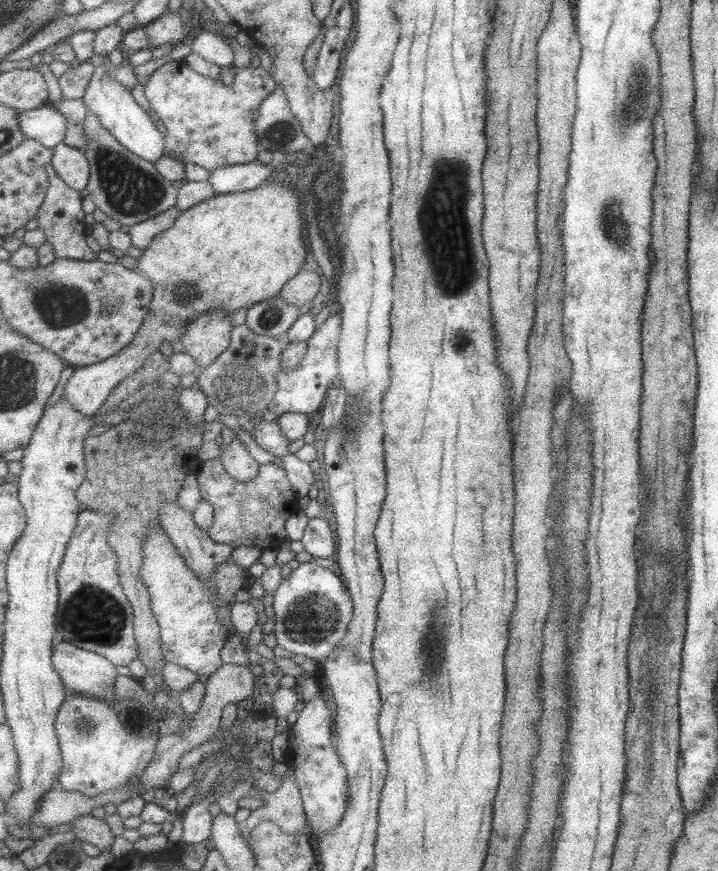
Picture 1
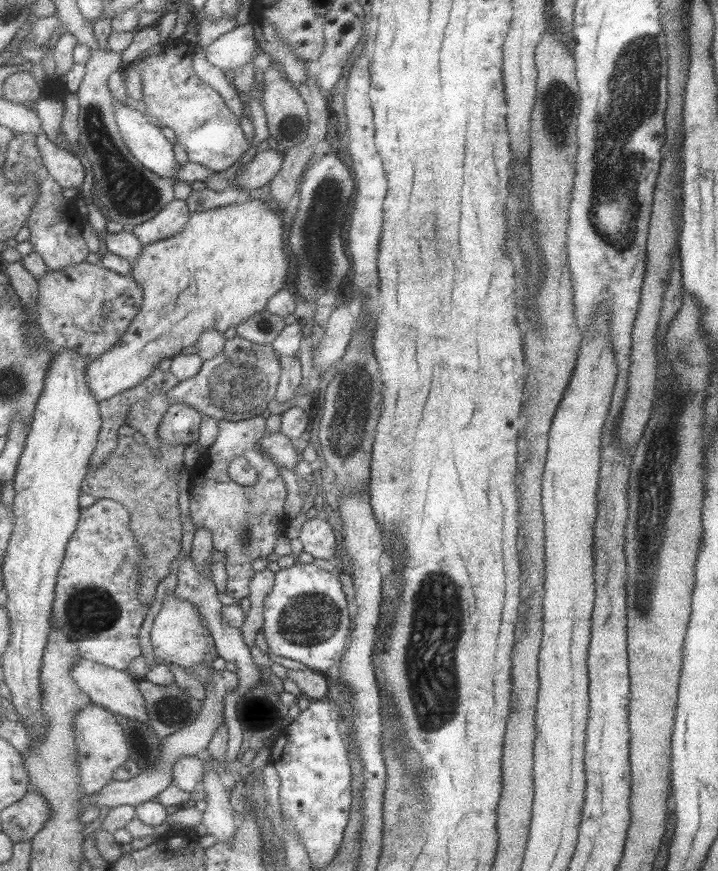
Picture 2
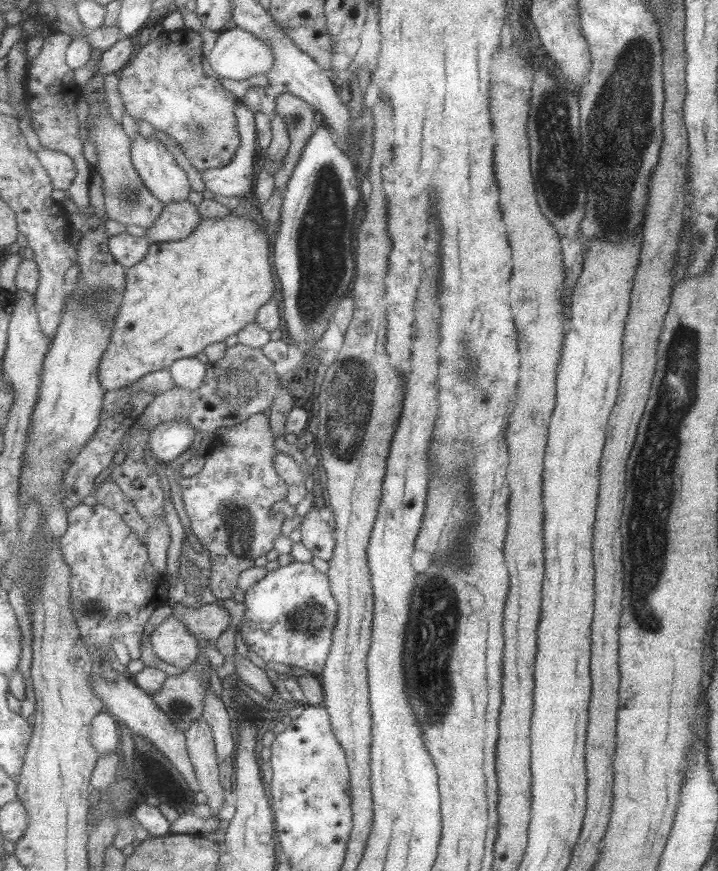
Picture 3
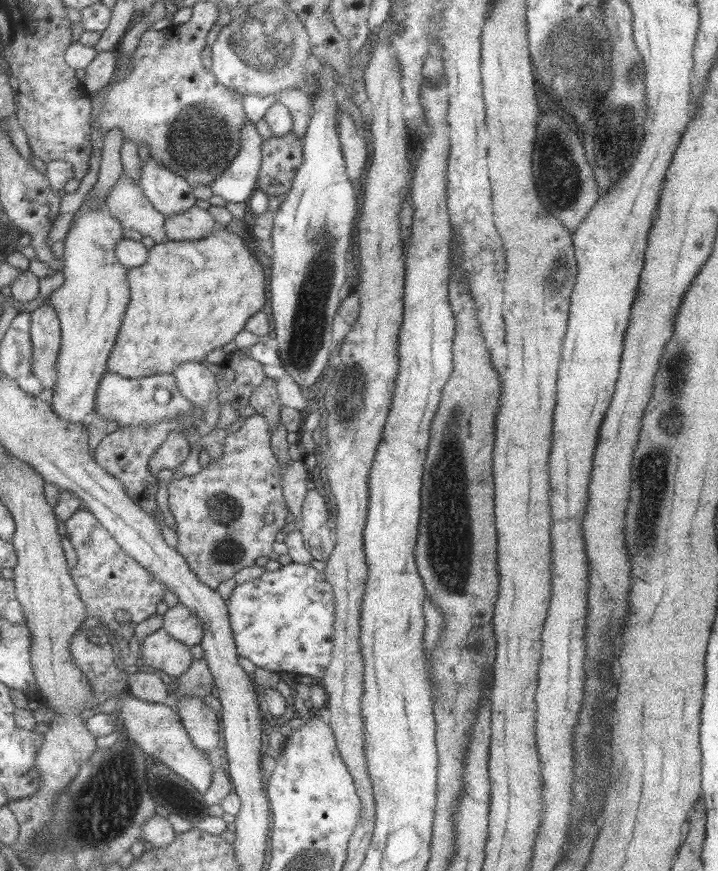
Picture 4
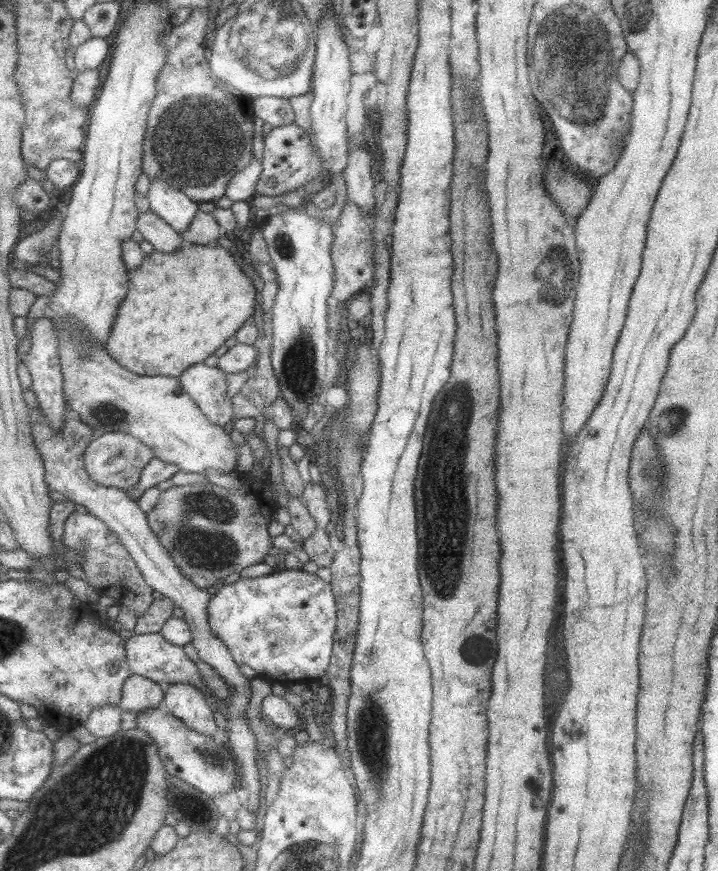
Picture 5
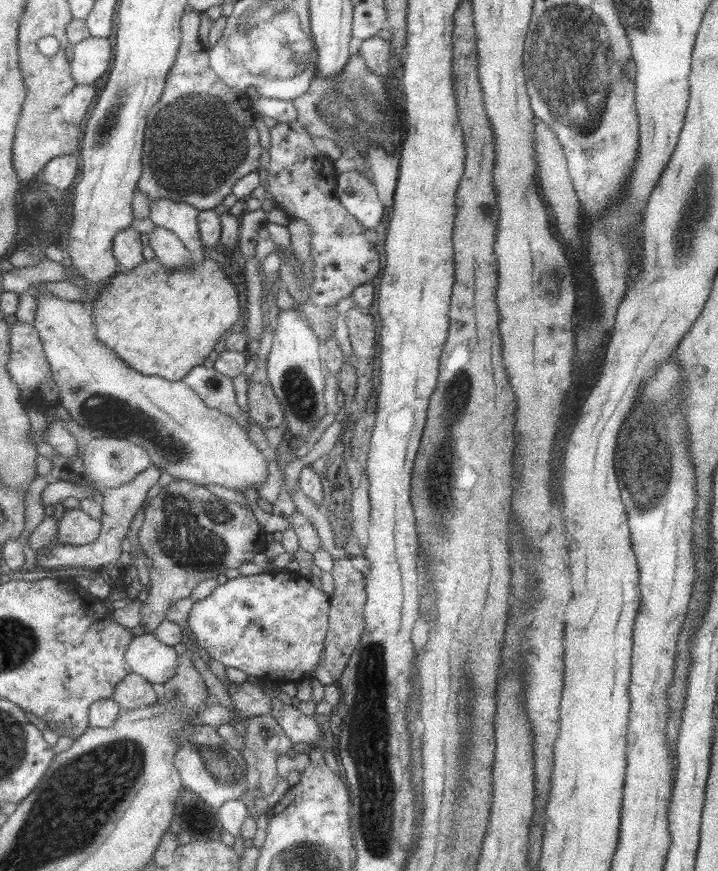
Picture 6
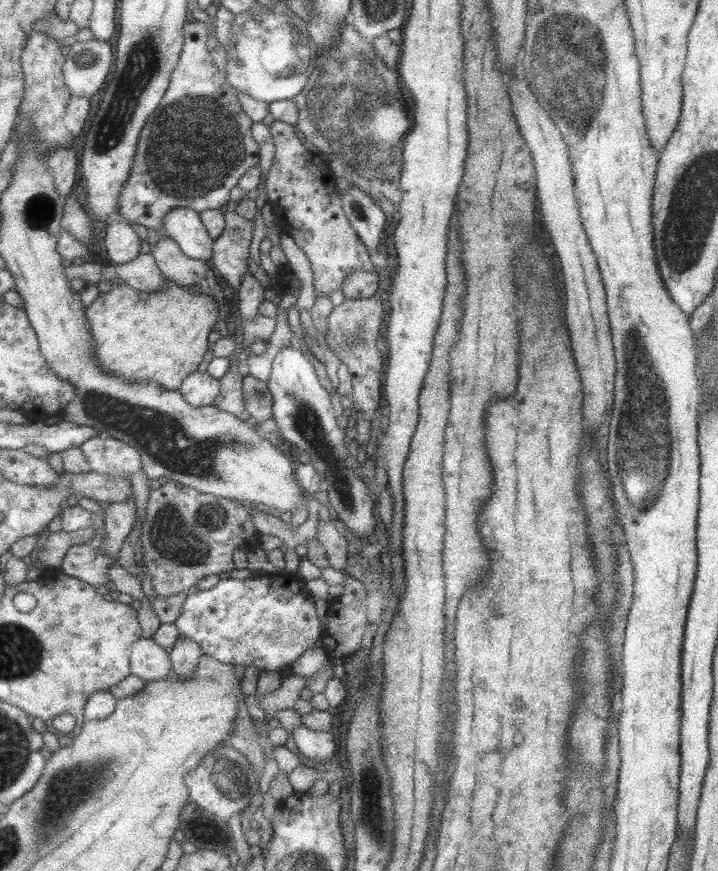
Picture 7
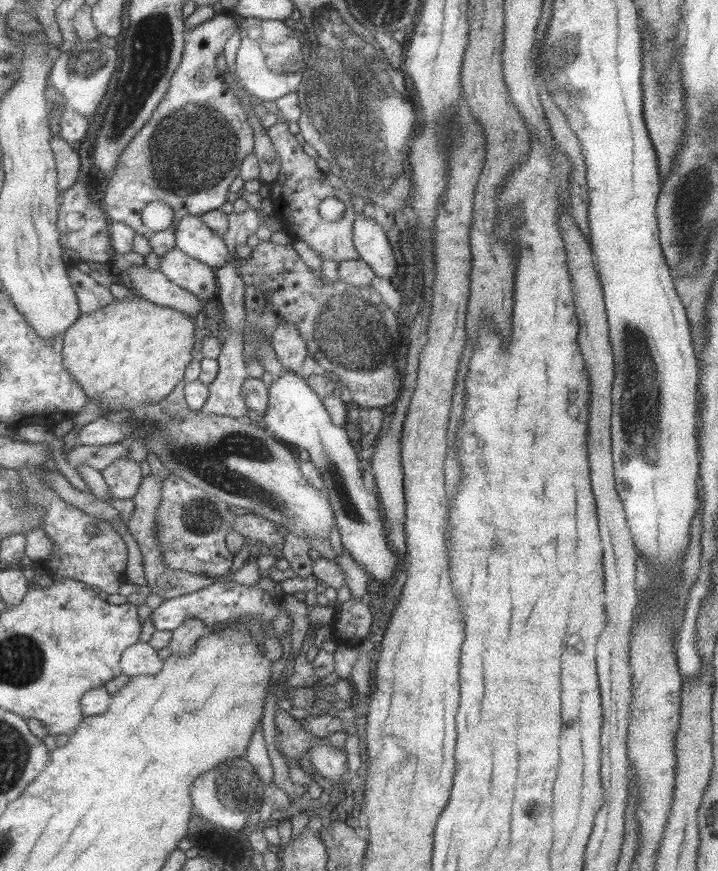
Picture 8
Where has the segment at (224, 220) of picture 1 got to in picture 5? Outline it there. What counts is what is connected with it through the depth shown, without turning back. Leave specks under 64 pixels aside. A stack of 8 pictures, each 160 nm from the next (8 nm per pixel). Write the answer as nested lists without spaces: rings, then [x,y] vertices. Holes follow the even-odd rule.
[[[184,243],[177,251],[169,254],[153,251],[151,254],[144,256],[143,262],[138,268],[127,271],[127,279],[129,290],[127,290],[127,296],[121,300],[121,304],[117,308],[104,349],[121,368],[125,368],[125,370],[129,370],[129,372],[138,376],[161,375],[178,378],[188,367],[196,363],[203,363],[210,355],[213,355],[214,350],[217,350],[230,336],[233,336],[235,331],[250,319],[254,312],[256,291],[251,281],[241,272],[231,255],[215,243],[205,246],[205,248],[202,248],[199,244]]]

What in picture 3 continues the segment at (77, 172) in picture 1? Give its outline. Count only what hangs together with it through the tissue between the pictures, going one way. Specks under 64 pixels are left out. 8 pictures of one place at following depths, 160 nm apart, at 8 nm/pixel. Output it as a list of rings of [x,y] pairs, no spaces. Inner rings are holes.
[[[42,146],[35,154],[43,170],[48,174],[52,188],[66,194],[67,187],[70,186],[77,174],[71,157],[67,156],[66,153],[49,150]]]

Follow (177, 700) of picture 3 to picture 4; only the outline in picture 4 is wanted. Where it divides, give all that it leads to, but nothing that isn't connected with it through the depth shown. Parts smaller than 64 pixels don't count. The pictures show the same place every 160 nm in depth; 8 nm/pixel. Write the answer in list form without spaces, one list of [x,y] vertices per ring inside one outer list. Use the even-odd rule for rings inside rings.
[[[194,658],[191,661],[190,667],[180,676],[174,677],[177,684],[177,689],[174,692],[168,690],[167,703],[173,707],[175,700],[179,700],[179,697],[197,697],[204,700],[206,696],[211,694],[212,688],[214,688],[214,680],[212,679],[211,673],[209,672],[207,663],[203,658]]]

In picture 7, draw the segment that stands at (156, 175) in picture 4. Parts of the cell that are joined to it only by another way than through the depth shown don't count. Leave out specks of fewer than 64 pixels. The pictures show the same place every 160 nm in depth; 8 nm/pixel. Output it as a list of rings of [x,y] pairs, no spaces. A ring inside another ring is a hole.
[[[172,208],[163,218],[162,234],[175,241],[187,258],[209,263],[214,241],[203,228],[198,213],[191,208]]]

